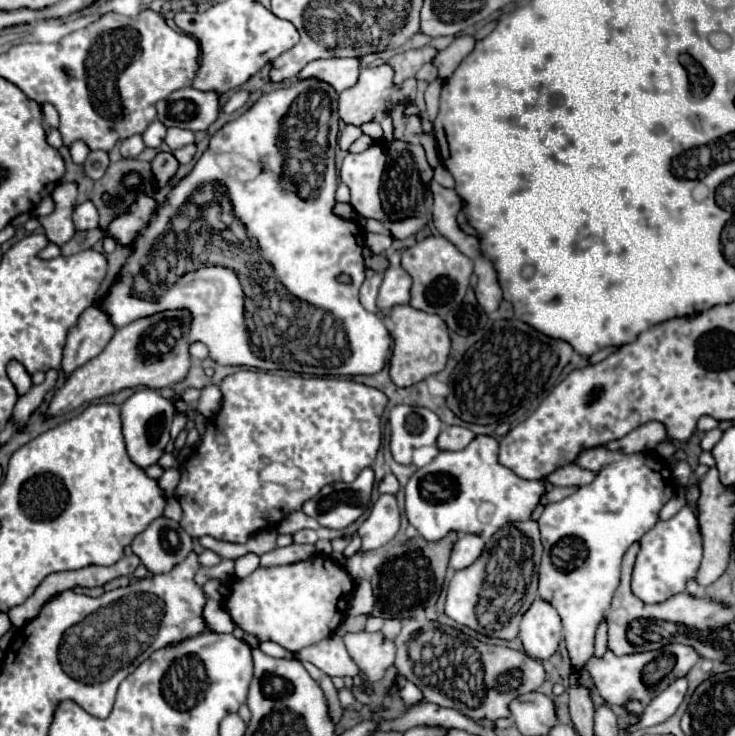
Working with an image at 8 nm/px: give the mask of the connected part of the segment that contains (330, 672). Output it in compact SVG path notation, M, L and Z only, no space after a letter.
M337 633L319 641L317 645L305 647L293 655L297 661L313 663L327 677L357 677L361 673L359 667L355 665L355 661L351 661L351 657L343 645L343 639Z

